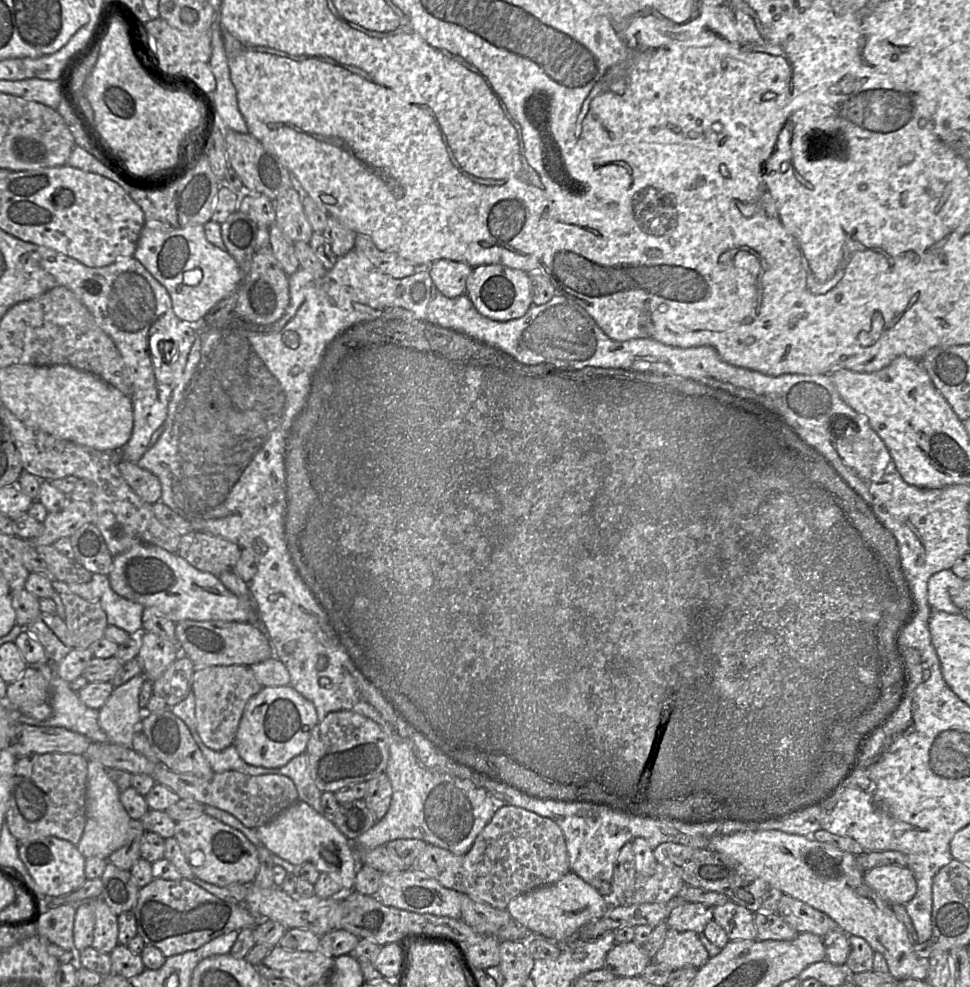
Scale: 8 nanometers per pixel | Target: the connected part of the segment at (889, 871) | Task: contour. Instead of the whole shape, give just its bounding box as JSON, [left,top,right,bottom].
[864,865,917,906]

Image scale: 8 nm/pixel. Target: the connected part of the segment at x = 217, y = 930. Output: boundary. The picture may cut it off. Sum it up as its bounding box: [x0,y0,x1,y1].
[131,878,259,958]

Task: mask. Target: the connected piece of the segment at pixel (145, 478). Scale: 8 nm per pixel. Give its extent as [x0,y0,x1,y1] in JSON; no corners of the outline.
[117,460,161,505]

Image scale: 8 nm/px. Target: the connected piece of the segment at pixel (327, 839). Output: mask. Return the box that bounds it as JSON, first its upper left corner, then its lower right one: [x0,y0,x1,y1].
[256,802,363,893]

